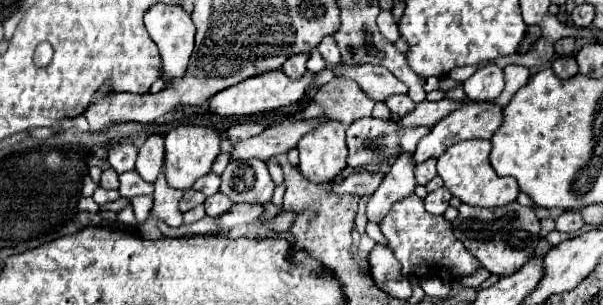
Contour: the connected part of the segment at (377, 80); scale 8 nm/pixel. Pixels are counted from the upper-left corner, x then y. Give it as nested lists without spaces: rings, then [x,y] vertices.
[[[342,64],[342,76],[352,78],[360,84],[360,88],[376,102],[384,102],[392,94],[408,94],[408,86],[396,80],[384,66],[344,66]]]

